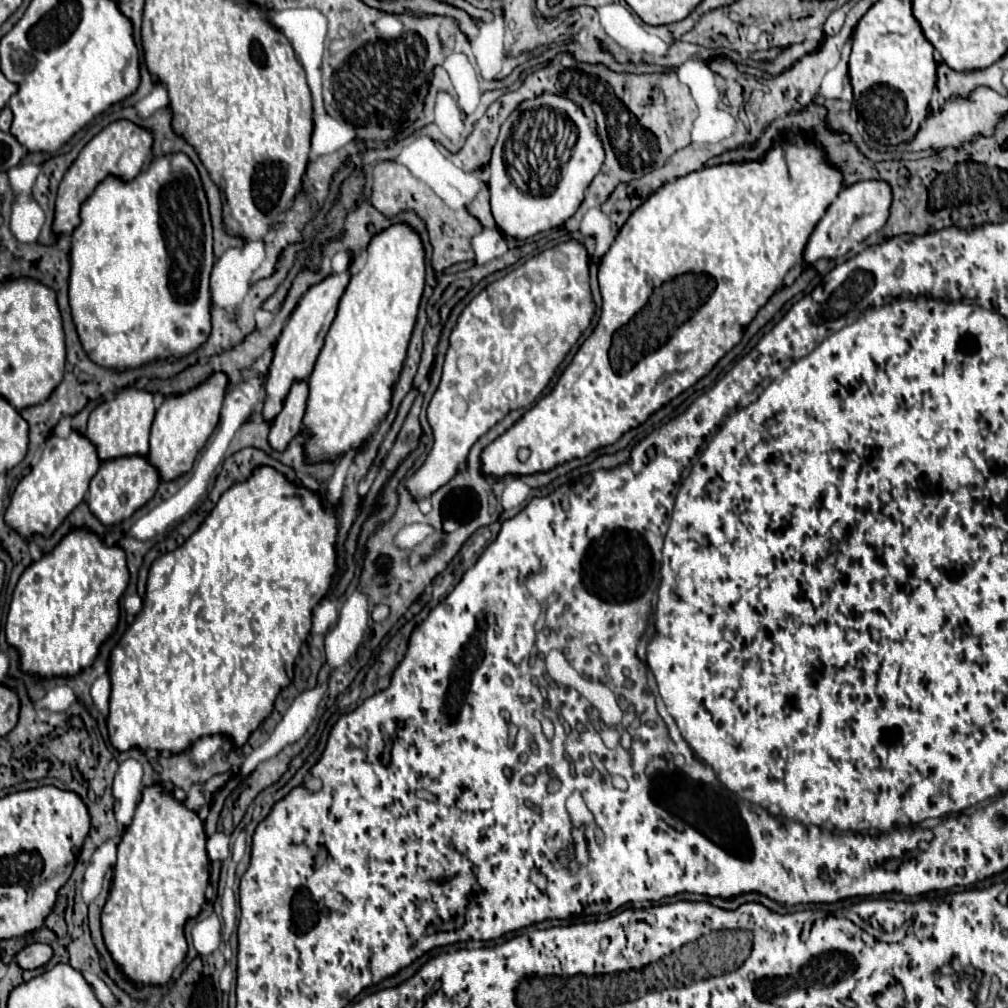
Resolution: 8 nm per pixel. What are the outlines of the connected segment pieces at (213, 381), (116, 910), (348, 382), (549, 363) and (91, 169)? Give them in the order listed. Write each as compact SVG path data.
M213 372L205 382L197 384L185 394L171 394L157 408L153 428L151 428L151 448L149 460L159 470L163 480L173 480L193 468L193 462L213 430L219 424L219 414L223 406L223 396L227 390L227 374Z
M161 784L143 790L135 816L121 836L113 890L101 914L105 944L115 964L139 986L167 984L187 954L183 926L199 914L209 884L205 842L207 834L195 810L179 802Z
M397 222L375 234L367 246L367 252L369 260L351 278L345 294L341 296L337 316L327 332L313 374L309 376L309 400L303 426L311 434L305 446L311 460L343 456L351 448L361 448L369 440L371 432L389 412L391 392L403 368L409 338L417 320L417 310L425 288L425 248L421 236L413 230L413 226Z
M567 240L539 252L537 256L529 258L525 264L509 272L505 278L495 280L493 284L483 288L471 300L471 304L459 316L457 326L451 334L443 378L427 408L435 446L425 464L407 480L407 488L417 500L431 496L441 484L447 484L453 478L453 472L457 472L459 464L465 460L479 436L489 432L511 410L531 406L537 400L537 396L555 376L559 364L571 352L575 342L583 336L585 328L589 328L593 316L595 302L589 286L589 256L587 248L577 240Z
M117 120L105 126L99 134L95 134L85 148L79 152L77 160L71 164L67 174L61 180L61 188L57 194L57 208L55 208L55 222L53 230L57 234L63 232L73 232L79 226L79 208L83 200L95 190L99 180L103 180L107 174L115 174L123 180L135 178L143 164L145 158L149 160L153 154L153 132L145 126L139 126L131 120Z

